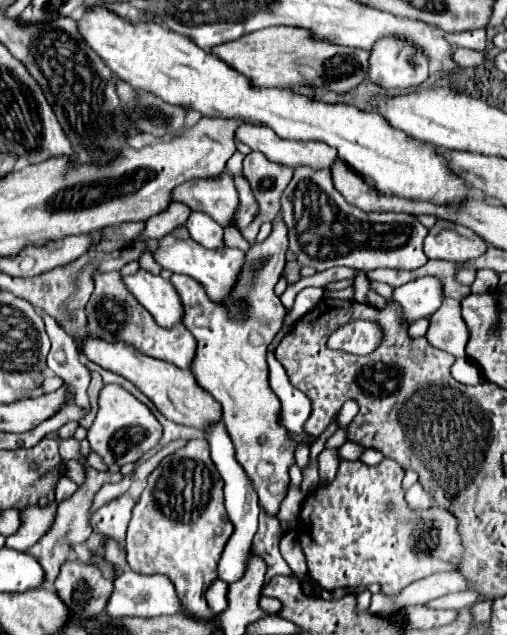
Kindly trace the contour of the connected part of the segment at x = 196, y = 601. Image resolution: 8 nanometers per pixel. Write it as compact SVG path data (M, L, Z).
M190 439L184 449L162 459L152 471L128 527L128 567L142 575L166 575L174 583L184 613L188 611L194 619L214 617L206 605L204 591L218 577L216 565L234 531L224 509L222 487L224 481L210 459L208 441Z

